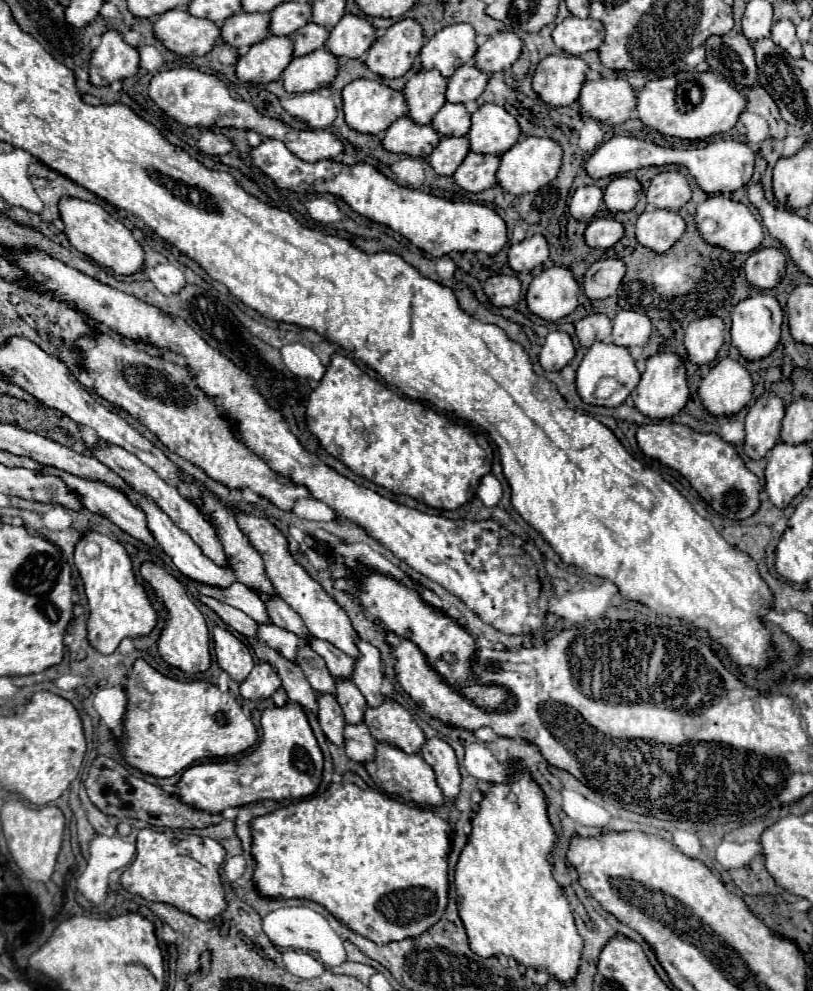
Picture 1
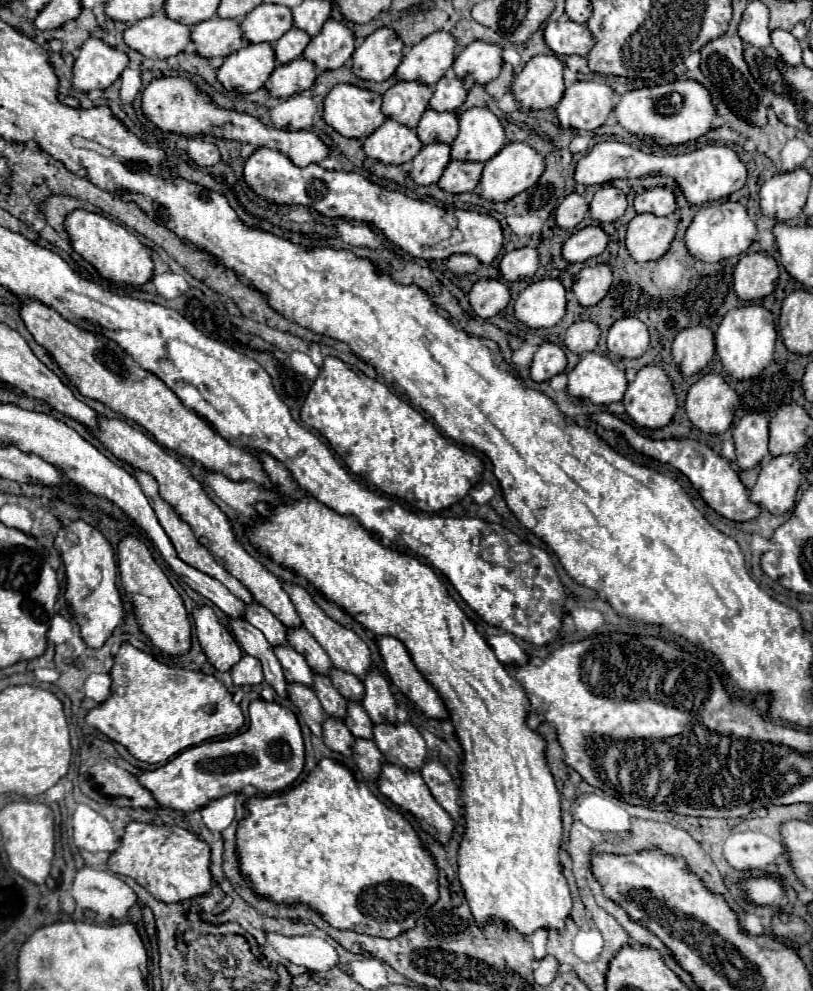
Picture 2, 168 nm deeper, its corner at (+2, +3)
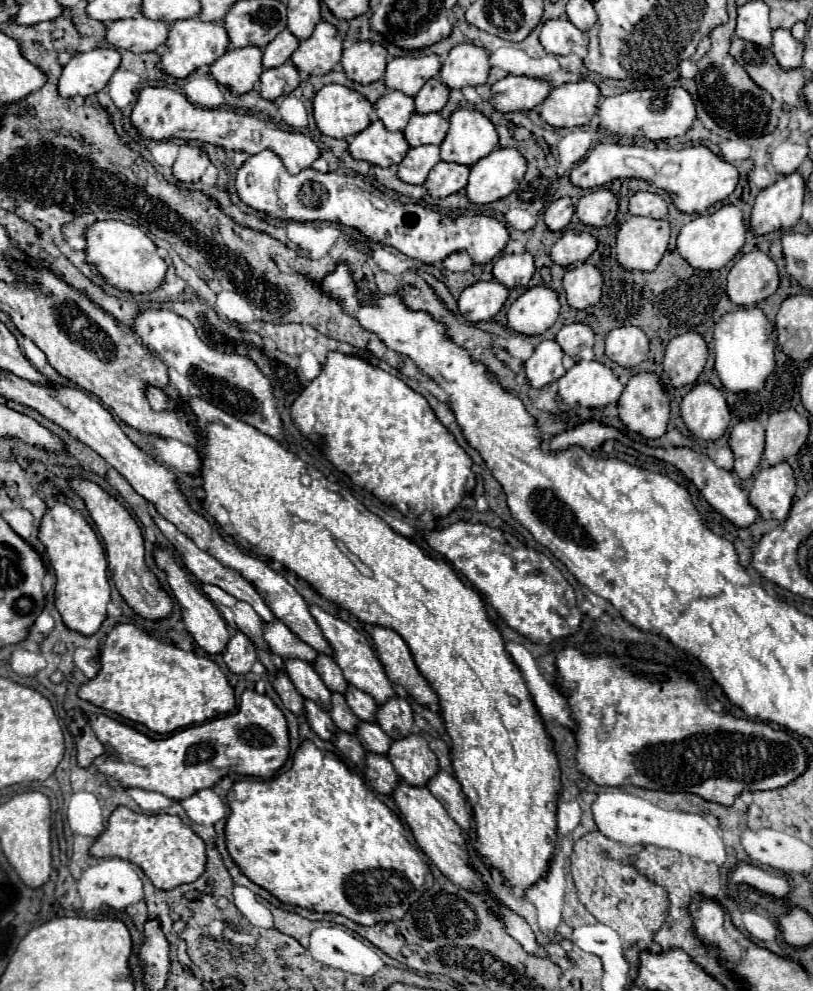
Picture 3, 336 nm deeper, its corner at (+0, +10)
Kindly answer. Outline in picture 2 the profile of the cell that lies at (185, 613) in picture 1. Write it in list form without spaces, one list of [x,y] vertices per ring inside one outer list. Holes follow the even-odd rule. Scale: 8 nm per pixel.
[[[126,536],[118,542],[118,574],[124,592],[134,604],[134,614],[140,630],[152,640],[156,648],[166,654],[184,654],[190,650],[190,620],[180,594],[172,588],[166,574],[154,562],[144,542]]]

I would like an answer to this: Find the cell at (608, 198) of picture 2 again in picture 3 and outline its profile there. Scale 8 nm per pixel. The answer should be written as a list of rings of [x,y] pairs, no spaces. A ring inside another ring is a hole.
[[[596,189],[576,203],[576,215],[584,225],[604,227],[610,225],[618,211],[618,197],[610,189]]]

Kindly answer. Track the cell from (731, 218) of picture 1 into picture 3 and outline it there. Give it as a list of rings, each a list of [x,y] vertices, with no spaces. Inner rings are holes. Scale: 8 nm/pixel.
[[[728,203],[716,209],[712,215],[710,213],[698,215],[688,225],[684,225],[678,235],[678,251],[692,267],[698,267],[702,271],[716,271],[734,259],[734,255],[742,249],[744,241],[746,241],[744,213],[740,207]]]

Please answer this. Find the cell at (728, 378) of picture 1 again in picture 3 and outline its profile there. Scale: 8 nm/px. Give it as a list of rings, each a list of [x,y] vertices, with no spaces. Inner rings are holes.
[[[700,383],[692,387],[684,395],[680,413],[688,429],[704,441],[722,437],[730,423],[726,395],[722,389],[710,383]]]

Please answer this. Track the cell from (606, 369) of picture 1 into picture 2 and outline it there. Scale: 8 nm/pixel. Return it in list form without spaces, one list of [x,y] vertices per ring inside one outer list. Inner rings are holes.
[[[584,354],[568,374],[568,394],[598,406],[620,402],[626,392],[626,376],[616,364],[602,354]]]

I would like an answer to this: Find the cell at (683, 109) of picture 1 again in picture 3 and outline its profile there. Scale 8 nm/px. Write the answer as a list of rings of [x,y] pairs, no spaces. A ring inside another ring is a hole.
[[[668,87],[668,89],[642,89],[642,91],[626,91],[622,95],[606,97],[598,107],[600,125],[608,131],[630,135],[630,137],[646,137],[652,141],[682,137],[696,119],[696,105],[692,95],[684,87]]]

